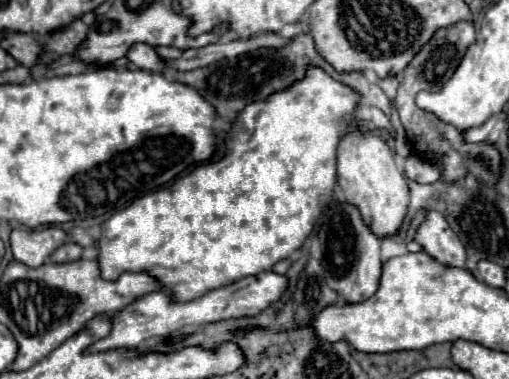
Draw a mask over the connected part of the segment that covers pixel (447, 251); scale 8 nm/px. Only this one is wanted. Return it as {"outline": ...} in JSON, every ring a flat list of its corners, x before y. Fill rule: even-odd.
{"outline":[[426,211,426,219,420,223,414,241,426,251,432,259,440,261,446,267,466,267,466,251,458,235,448,227,448,221,438,211]]}

